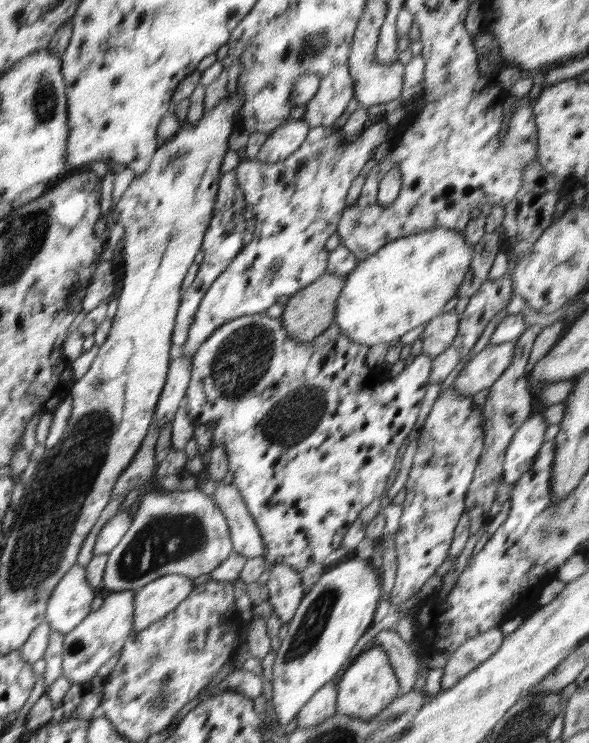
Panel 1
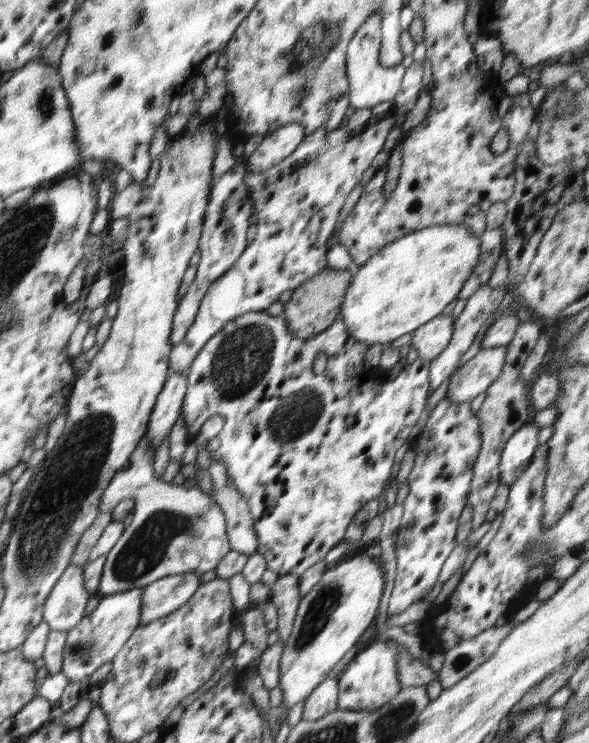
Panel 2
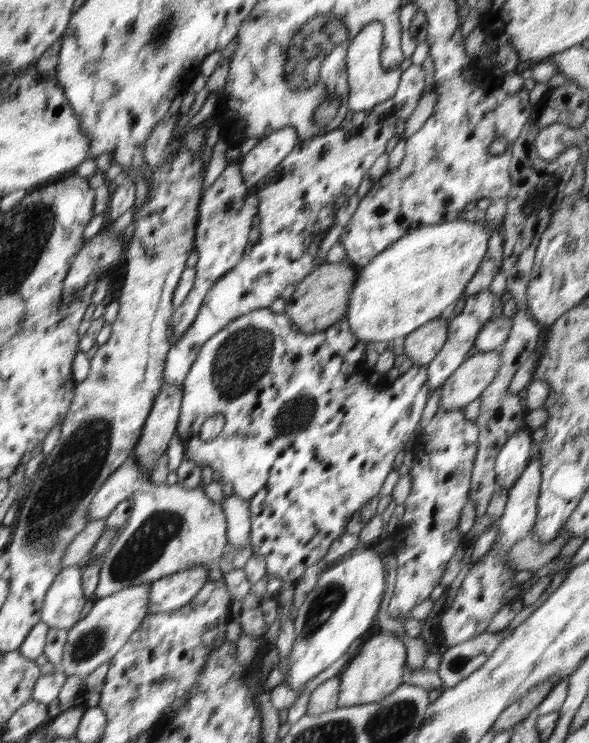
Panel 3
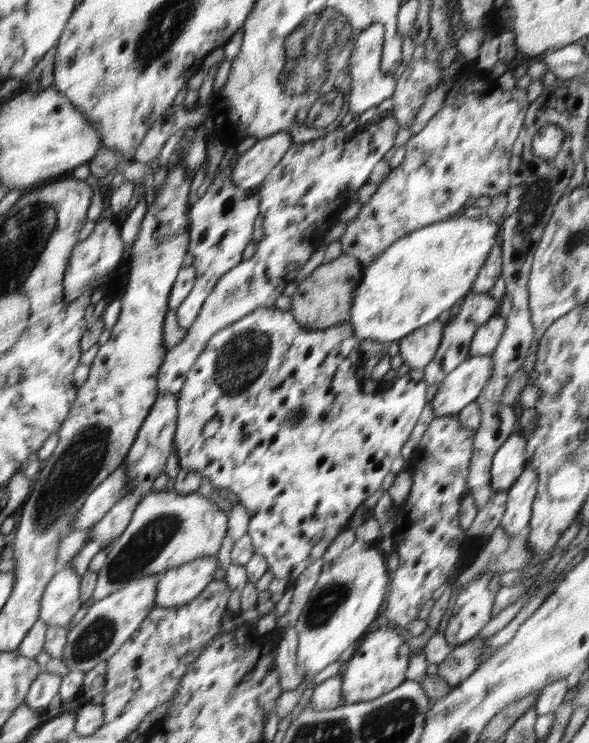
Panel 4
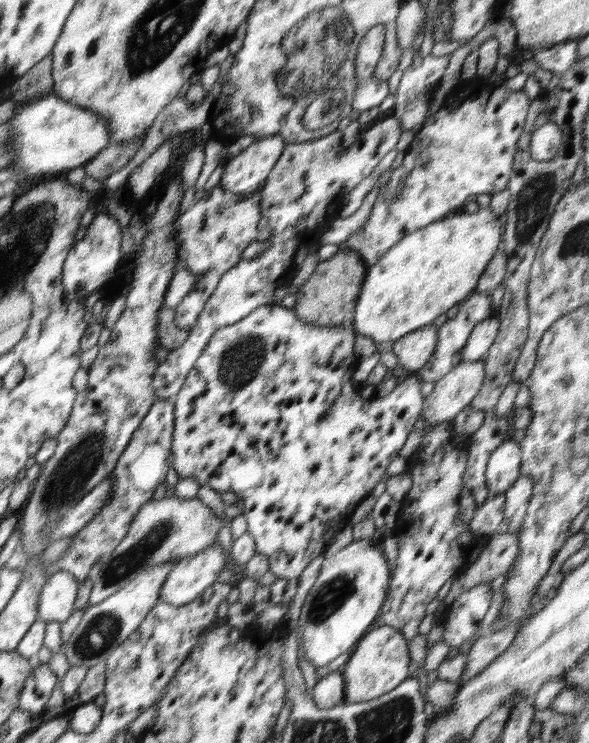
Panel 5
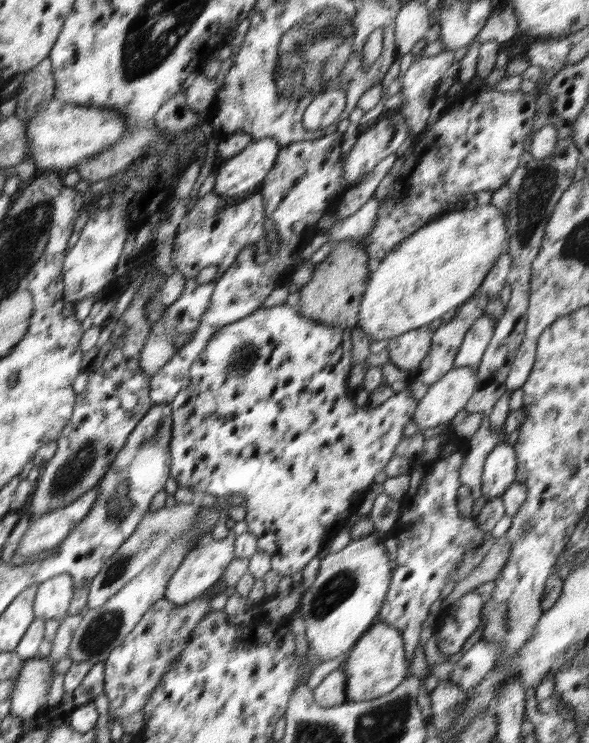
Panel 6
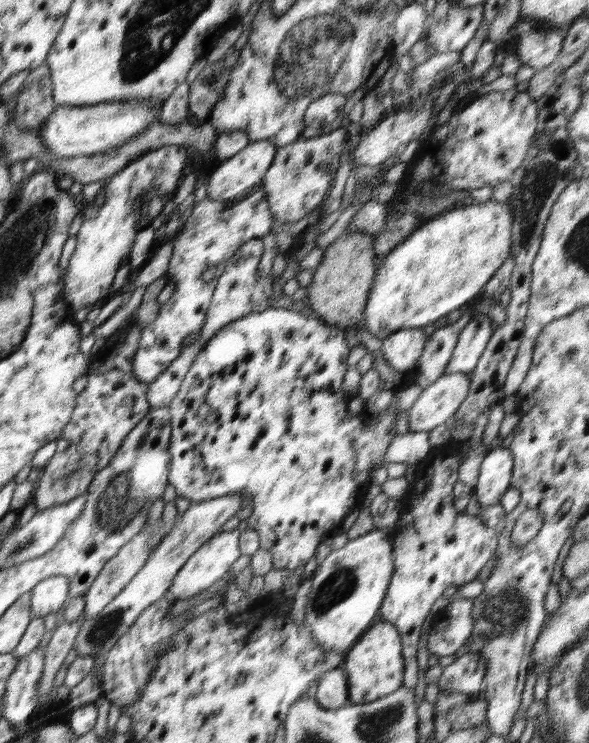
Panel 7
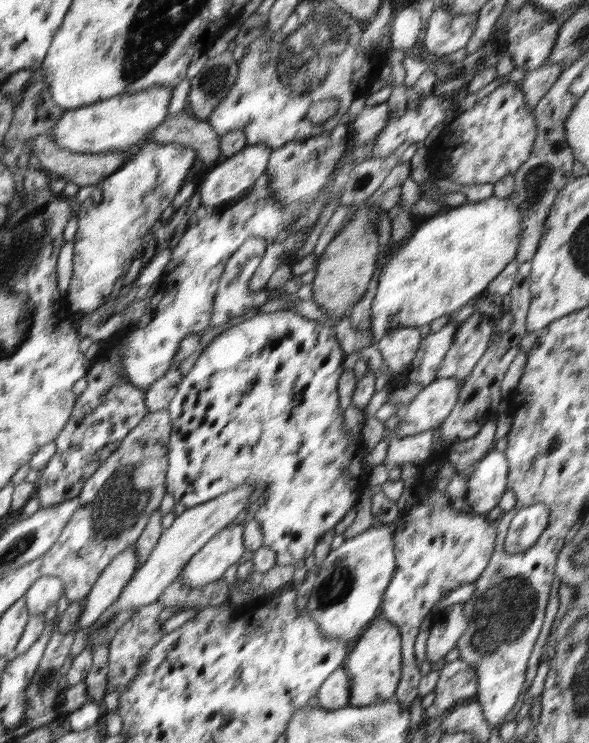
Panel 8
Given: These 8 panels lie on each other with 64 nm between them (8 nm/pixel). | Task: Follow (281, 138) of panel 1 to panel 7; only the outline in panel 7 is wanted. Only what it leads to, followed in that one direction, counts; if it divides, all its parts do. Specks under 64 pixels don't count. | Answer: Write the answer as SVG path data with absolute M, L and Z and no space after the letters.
M260 140L251 142L244 150L238 152L235 156L222 161L218 168L214 169L208 180L207 198L210 200L220 200L234 202L240 198L250 195L263 181L264 175L270 168L278 148L270 140Z

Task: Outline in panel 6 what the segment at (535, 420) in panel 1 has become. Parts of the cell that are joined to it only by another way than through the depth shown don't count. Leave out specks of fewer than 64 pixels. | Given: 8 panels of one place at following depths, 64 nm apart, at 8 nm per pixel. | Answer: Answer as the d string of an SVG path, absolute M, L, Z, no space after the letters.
M504 441L486 457L481 476L481 496L490 501L500 498L515 482L517 456L513 446Z

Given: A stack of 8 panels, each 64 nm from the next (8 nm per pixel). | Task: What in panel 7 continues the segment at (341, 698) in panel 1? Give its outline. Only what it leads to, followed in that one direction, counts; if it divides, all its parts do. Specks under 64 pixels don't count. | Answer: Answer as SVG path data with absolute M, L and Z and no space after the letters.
M377 619L345 654L341 668L347 677L348 700L366 704L398 690L404 682L404 658L400 632L390 623Z

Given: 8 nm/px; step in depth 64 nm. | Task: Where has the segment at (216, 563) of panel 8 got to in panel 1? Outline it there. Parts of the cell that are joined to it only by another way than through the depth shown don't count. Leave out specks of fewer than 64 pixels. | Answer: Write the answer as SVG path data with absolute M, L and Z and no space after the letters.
M164 575L135 591L132 633L144 631L174 611L190 596L194 587L189 576Z

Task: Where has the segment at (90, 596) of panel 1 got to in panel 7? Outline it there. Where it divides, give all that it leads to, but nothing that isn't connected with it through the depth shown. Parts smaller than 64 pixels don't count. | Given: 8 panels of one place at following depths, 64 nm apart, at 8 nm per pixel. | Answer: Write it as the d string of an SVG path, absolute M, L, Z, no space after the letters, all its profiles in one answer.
M56 575L44 579L31 590L31 614L33 618L56 614L70 598L70 580Z

